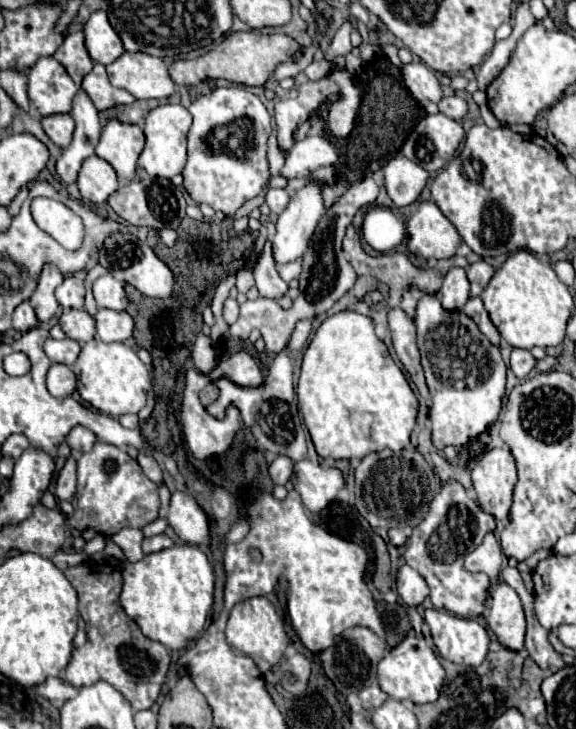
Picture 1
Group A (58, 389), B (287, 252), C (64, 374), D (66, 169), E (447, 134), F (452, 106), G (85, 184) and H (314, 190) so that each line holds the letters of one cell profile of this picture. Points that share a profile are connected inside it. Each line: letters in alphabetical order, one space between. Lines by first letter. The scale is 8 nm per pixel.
A C
B H
D
E
F
G

